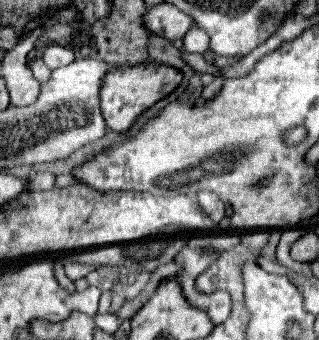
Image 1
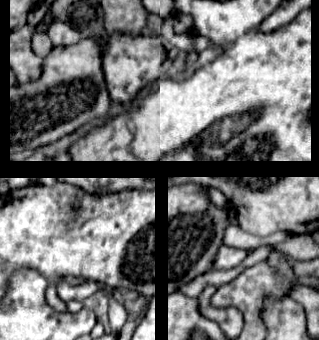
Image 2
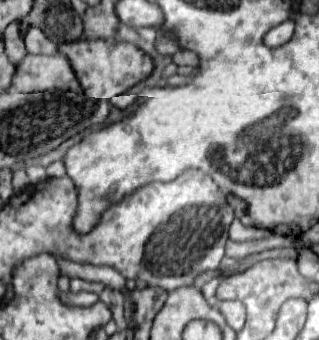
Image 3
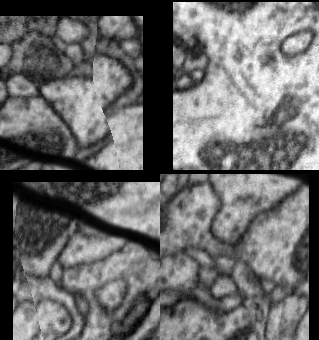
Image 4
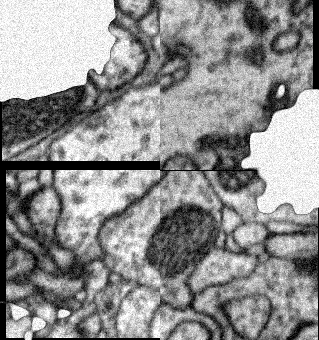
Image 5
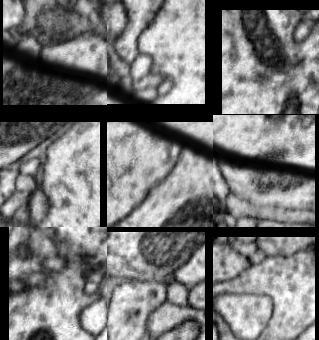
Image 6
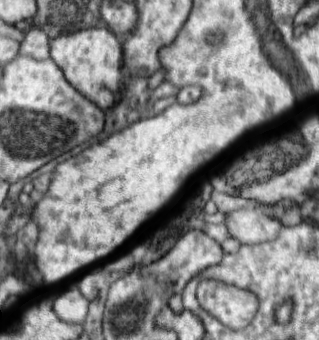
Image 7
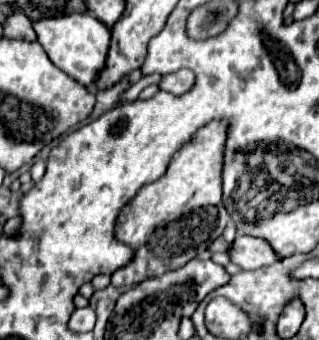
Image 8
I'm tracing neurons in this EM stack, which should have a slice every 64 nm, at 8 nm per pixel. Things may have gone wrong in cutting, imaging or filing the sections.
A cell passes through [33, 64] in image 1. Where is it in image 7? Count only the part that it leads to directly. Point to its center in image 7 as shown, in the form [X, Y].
[3, 49]

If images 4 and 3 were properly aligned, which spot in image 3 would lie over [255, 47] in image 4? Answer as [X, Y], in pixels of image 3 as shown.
[239, 44]

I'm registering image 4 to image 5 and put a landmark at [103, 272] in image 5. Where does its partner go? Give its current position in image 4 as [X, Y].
[254, 278]

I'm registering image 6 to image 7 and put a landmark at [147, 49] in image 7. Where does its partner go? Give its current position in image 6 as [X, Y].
[124, 46]

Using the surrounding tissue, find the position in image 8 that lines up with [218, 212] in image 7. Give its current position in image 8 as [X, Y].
[234, 239]

